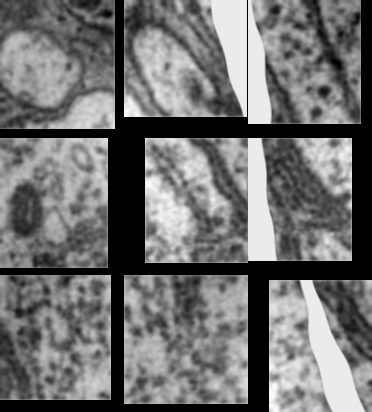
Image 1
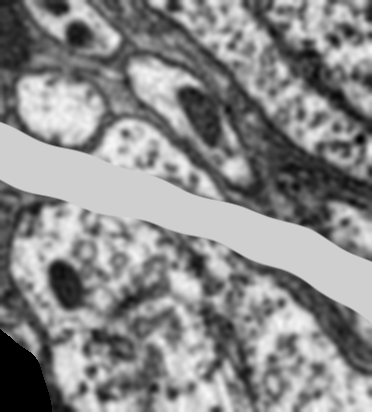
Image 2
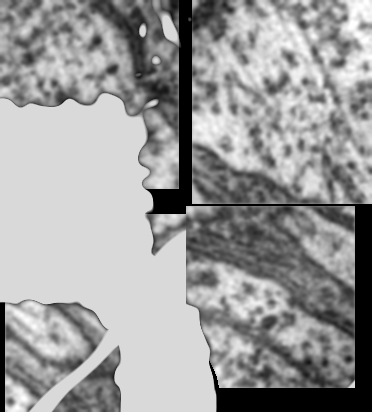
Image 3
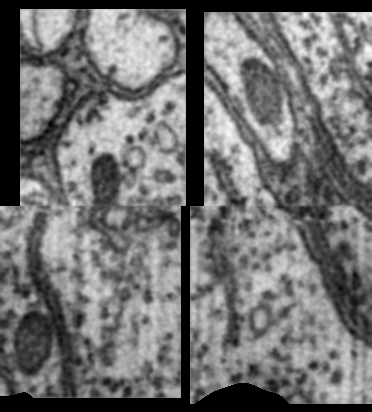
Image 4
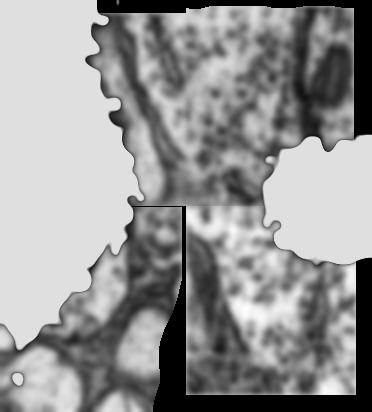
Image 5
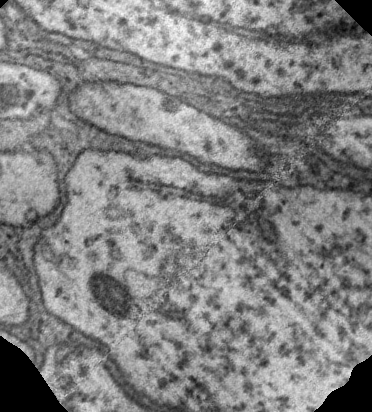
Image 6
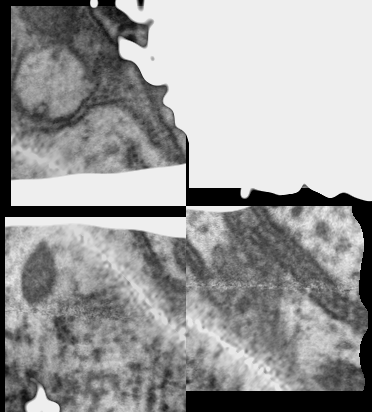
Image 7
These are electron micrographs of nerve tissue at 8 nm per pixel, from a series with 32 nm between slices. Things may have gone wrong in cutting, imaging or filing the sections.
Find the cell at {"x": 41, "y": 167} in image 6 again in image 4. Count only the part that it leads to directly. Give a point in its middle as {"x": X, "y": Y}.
{"x": 133, "y": 49}

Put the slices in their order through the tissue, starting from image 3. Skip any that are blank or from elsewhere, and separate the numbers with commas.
3, 7, 6, 1, 5, 2, 4

